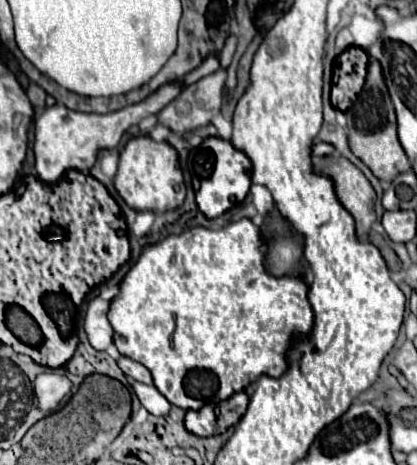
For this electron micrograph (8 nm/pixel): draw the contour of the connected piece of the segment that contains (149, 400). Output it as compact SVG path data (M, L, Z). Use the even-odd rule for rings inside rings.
M154 385L150 387L134 387L134 393L138 395L140 403L152 413L152 415L166 415L170 413L170 401L166 401L166 397L162 397L162 393L158 393L158 389Z

